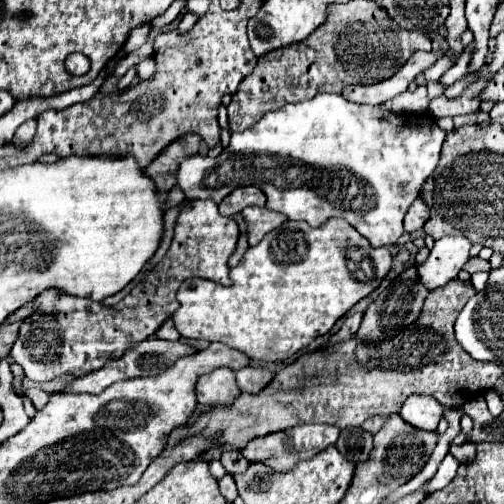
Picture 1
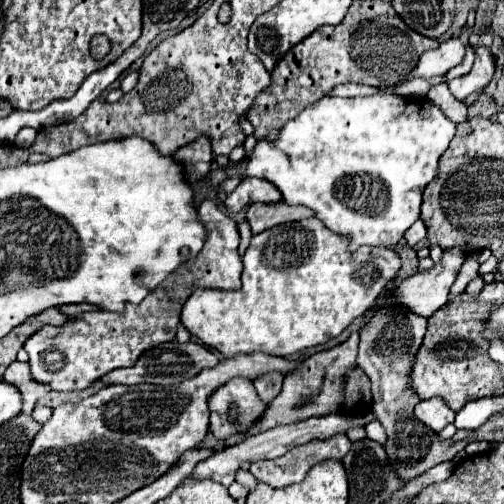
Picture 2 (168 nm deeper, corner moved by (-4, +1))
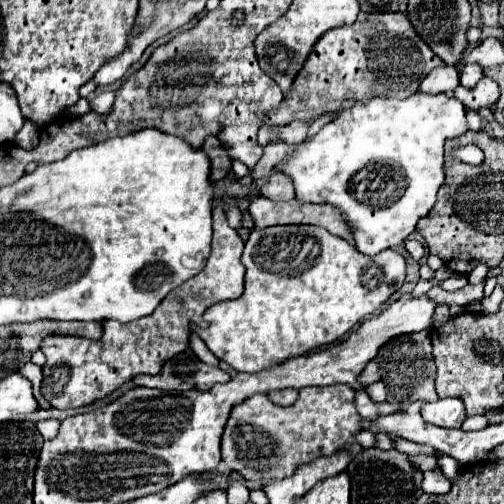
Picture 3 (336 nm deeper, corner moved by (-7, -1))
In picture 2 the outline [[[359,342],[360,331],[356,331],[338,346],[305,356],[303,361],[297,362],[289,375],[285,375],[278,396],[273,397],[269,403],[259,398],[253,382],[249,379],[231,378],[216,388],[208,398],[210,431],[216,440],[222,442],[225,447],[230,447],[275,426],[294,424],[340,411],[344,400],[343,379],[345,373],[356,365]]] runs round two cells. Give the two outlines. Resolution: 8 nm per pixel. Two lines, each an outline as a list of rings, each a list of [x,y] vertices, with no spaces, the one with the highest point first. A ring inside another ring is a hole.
[[[356,331],[342,344],[329,350],[317,352],[317,354],[310,353],[310,355],[305,356],[303,361],[297,362],[295,369],[289,372],[289,375],[285,375],[278,396],[273,397],[271,402],[266,403],[265,411],[260,419],[256,420],[249,431],[235,433],[227,437],[222,442],[225,447],[235,446],[246,438],[275,428],[275,426],[294,424],[308,418],[321,417],[340,411],[340,406],[344,400],[343,379],[345,373],[356,365],[359,342],[360,331]]]
[[[231,378],[216,388],[208,398],[210,431],[224,442],[235,433],[245,433],[260,419],[266,403],[259,398],[253,382],[247,378]]]

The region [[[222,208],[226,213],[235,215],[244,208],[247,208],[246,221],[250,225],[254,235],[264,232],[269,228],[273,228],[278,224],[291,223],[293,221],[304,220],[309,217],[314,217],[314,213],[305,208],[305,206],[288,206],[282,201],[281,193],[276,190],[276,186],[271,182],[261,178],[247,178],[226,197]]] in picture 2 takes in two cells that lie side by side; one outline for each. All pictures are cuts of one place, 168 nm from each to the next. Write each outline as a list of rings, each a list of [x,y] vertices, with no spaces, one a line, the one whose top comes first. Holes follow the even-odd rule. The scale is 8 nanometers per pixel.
[[[257,177],[242,180],[226,198],[222,208],[231,215],[254,203],[272,204],[282,201],[281,193],[274,184]]]
[[[283,201],[272,204],[254,203],[249,205],[246,221],[254,235],[273,228],[278,224],[291,223],[314,217],[314,213],[305,206],[288,206]]]

